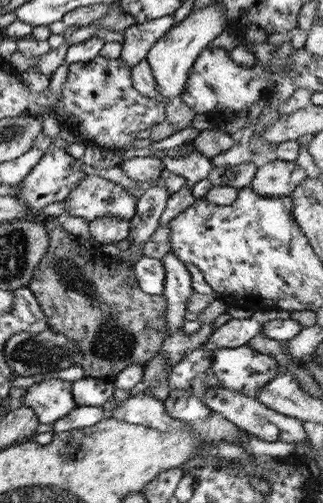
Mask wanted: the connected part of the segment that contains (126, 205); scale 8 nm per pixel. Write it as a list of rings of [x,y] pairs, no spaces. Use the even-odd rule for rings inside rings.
[[[87,175],[74,189],[65,198],[69,216],[87,220],[103,216],[131,220],[135,216],[138,198],[129,194],[123,185]]]

